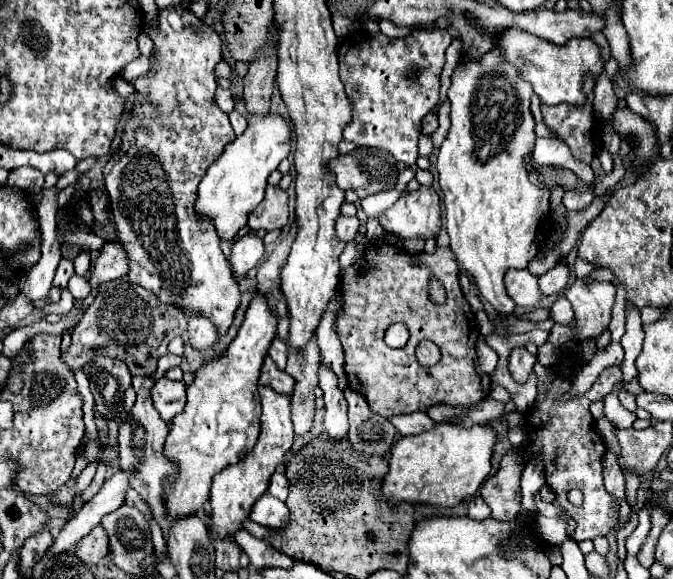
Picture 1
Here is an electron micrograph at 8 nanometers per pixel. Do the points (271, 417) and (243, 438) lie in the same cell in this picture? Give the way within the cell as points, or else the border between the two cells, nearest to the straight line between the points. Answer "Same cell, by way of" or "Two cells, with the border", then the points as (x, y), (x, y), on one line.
Two cells, with the border (242, 458), (247, 454), (247, 451), (251, 451), (251, 447), (254, 447), (258, 441), (261, 416), (260, 402)

